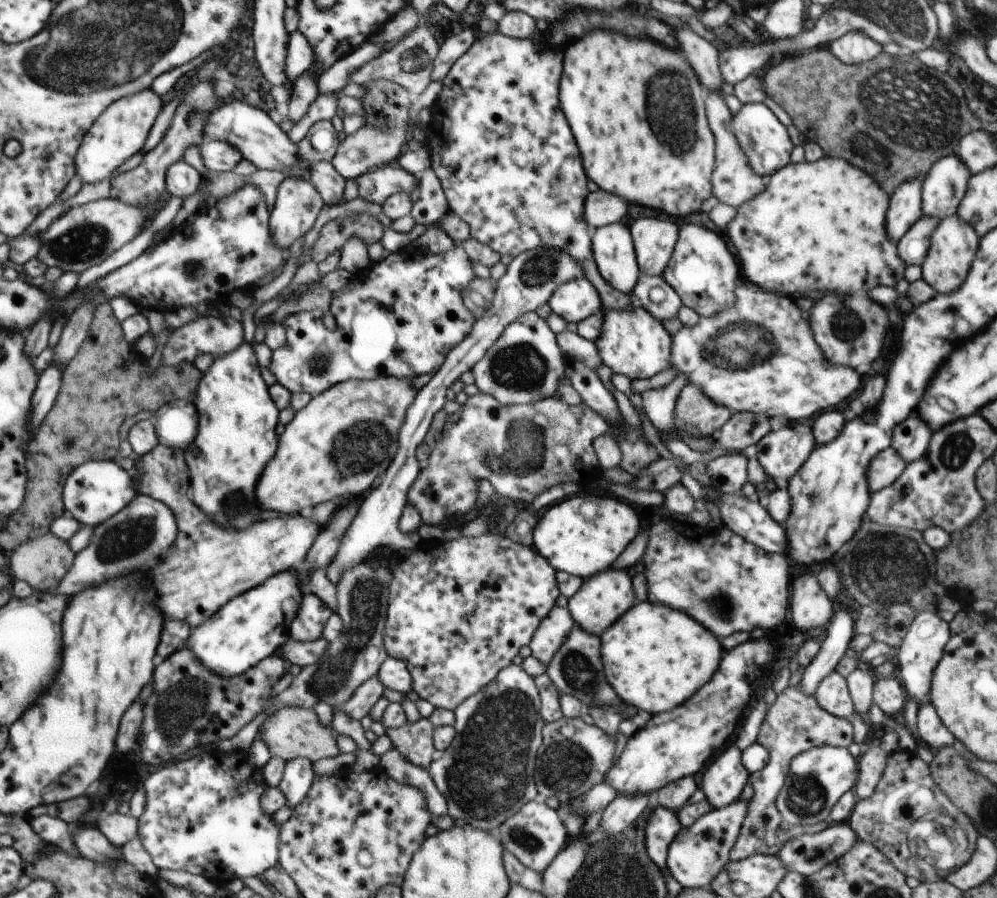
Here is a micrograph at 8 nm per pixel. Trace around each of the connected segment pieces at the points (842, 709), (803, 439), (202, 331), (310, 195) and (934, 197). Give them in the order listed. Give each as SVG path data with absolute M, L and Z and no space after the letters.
M837 671L820 682L814 696L822 709L837 718L849 720L856 712L847 688L847 678Z
M793 427L771 431L759 438L754 445L758 450L758 462L774 482L786 485L798 473L802 464L815 448L812 432L801 434Z
M209 314L200 315L194 321L171 332L168 343L162 350L161 363L165 367L192 363L195 357L201 353L220 357L239 348L245 342L243 337L243 324L234 320L230 315L226 314L225 318L218 318L218 316L210 316Z
M286 176L278 188L276 204L269 216L269 228L274 243L288 254L289 246L312 229L324 205L320 194L306 178Z
M955 154L938 160L922 180L923 217L944 219L953 216L966 193L971 176Z

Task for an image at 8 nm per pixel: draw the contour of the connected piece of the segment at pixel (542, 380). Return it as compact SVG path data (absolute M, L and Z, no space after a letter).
M530 312L506 326L502 335L487 350L484 357L474 364L470 372L480 393L491 395L500 405L524 405L537 402L540 398L560 396L557 388L560 378L565 378L564 356L558 347L554 332L545 320L535 312Z

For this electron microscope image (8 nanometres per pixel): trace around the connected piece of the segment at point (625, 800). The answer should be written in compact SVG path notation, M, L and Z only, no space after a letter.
M618 795L603 809L599 828L602 828L608 837L618 835L629 828L640 814L644 813L648 804L646 795Z

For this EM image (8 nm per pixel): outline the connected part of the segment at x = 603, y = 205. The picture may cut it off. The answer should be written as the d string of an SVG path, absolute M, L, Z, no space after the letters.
M604 190L588 194L584 204L584 219L592 231L613 223L628 222L624 220L626 212L626 200L612 196Z

